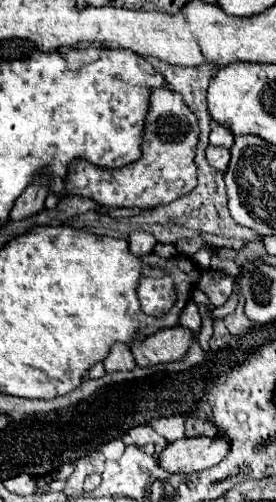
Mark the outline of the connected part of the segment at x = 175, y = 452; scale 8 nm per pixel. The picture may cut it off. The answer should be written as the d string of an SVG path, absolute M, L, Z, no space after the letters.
M224 435L216 437L196 437L172 441L162 457L160 465L170 473L194 473L204 471L220 463L230 451L230 441Z

